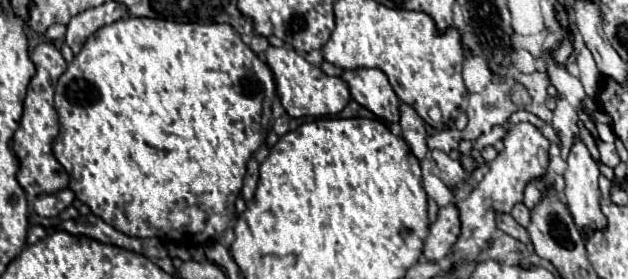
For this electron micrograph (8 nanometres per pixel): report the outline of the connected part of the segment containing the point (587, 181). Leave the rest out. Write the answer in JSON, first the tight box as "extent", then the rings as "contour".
{"extent":[565,137,607,229],"contour":[[[575,137],[575,143],[567,157],[565,169],[565,199],[567,207],[579,229],[603,229],[607,219],[599,209],[599,167],[593,161],[587,145],[581,137]]]}

